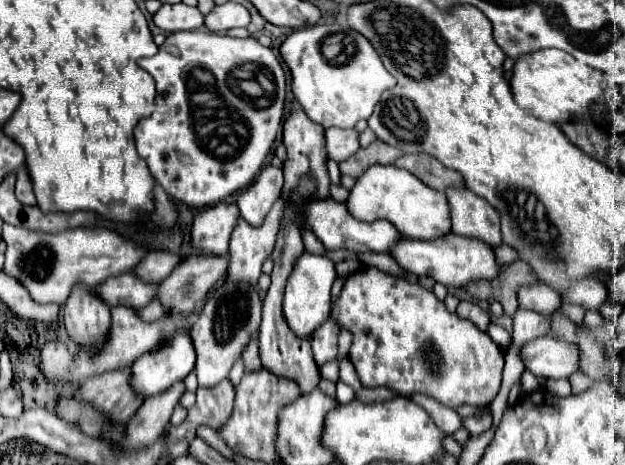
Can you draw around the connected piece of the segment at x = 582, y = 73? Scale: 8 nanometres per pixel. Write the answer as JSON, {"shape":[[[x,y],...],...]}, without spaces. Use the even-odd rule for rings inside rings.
{"shape":[[[540,49],[536,53],[520,55],[520,59],[514,59],[510,87],[516,103],[522,109],[530,109],[536,117],[548,123],[564,123],[578,117],[594,121],[588,113],[588,105],[602,99],[606,81],[602,73],[592,71],[588,65],[582,65],[566,51]]]}

